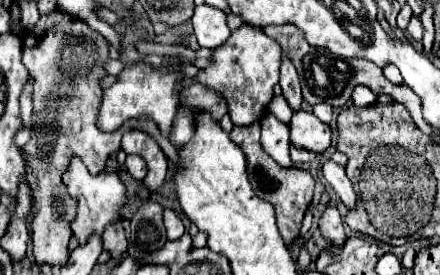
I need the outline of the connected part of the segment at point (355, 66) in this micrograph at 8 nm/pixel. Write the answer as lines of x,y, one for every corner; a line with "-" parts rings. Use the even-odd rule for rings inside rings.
274,25
270,27
272,33
288,33
288,47
294,47
298,49
298,75
300,75
300,81
302,81
302,95
304,99
310,103
310,105
316,105
316,103
328,103
332,107
346,107
348,101
350,101
350,95
352,95
352,89
360,83
364,83
366,87
370,87
376,95
382,95
382,93
388,93
392,97
396,97
396,101
400,101
402,105
408,107
410,115
414,117
414,121
418,123
418,127
422,129
422,123
424,123
424,115
422,115
422,101
420,97
416,97
410,87
396,87
394,83
390,83
382,69
376,67
374,63
366,61
366,59
342,59
342,57
336,57
336,55
328,55
328,51
316,51
314,47
310,47
304,37
300,35
300,31
296,31
296,27
288,27
288,25

